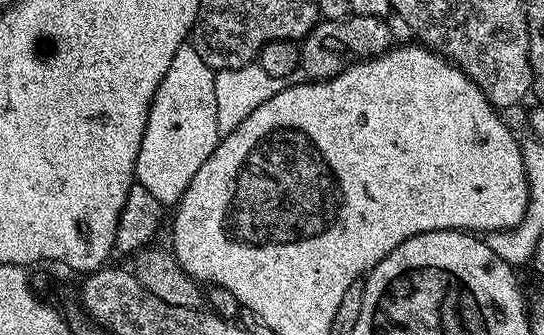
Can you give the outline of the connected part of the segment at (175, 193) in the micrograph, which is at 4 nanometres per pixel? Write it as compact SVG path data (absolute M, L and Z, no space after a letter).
M185 42L173 54L173 62L169 62L169 70L165 70L165 78L161 78L161 86L157 86L155 97L149 110L149 118L145 126L145 134L141 138L141 150L135 163L135 179L145 186L154 198L163 206L178 205L179 199L185 194L189 182L193 182L193 174L201 170L205 158L213 154L221 139L217 130L217 90L215 89L216 69L201 62L201 54L190 42Z

